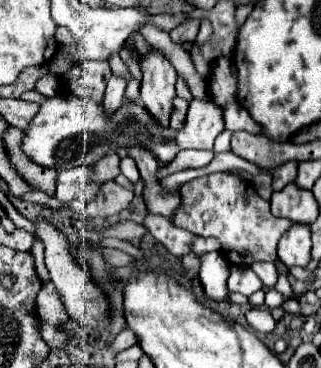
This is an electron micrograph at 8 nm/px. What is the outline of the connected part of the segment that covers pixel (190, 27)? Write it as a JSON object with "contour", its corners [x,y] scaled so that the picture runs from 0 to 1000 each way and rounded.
{"contour":[[[579,49],[555,76],[542,76],[542,82],[530,87],[530,103],[536,103],[548,120],[604,114],[604,109],[611,109],[611,92],[617,92],[617,76],[623,76],[623,54]]]}

